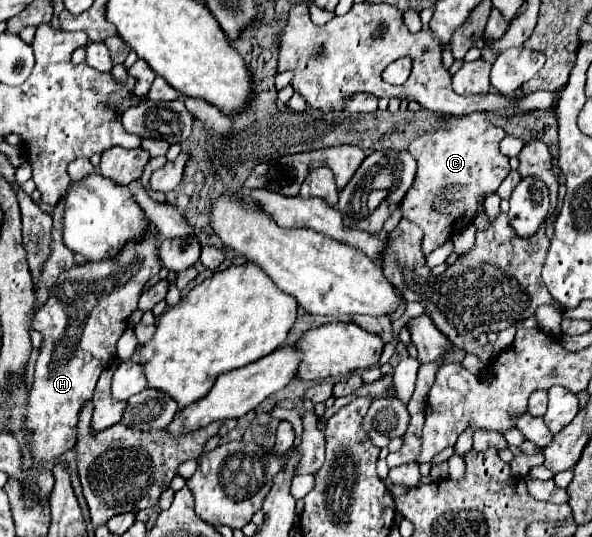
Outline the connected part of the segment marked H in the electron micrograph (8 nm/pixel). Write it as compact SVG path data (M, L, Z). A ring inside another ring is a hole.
M151 234L147 240L127 244L115 258L85 262L69 268L57 278L57 282L49 290L47 302L37 308L31 326L41 332L43 342L39 348L33 386L27 398L27 414L23 422L25 430L23 438L37 464L49 462L75 446L75 432L77 432L75 426L79 408L83 406L85 400L91 400L91 392L95 390L101 372L115 358L115 344L121 338L123 330L127 328L125 322L129 314L137 310L137 298L143 286L147 284L149 278L159 274L161 268L163 266L159 262L159 240L155 240L155 236Z

